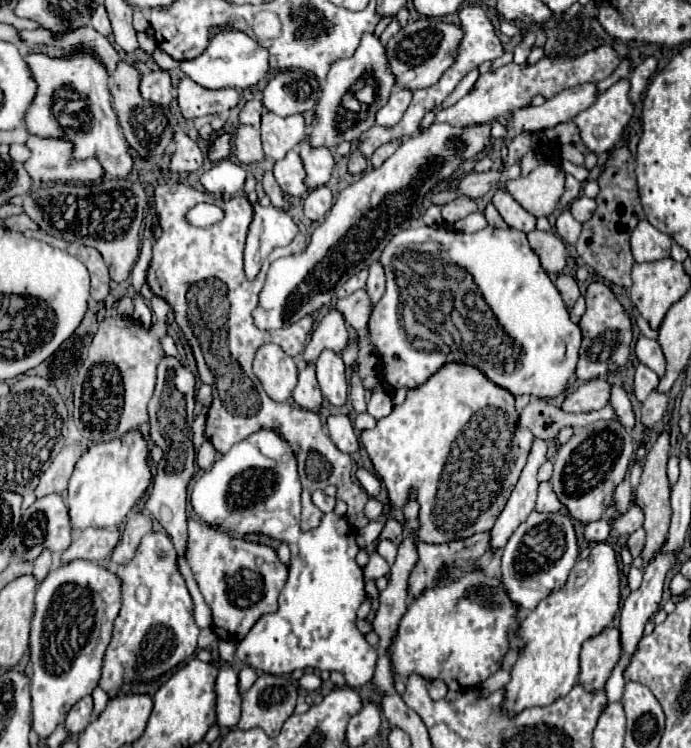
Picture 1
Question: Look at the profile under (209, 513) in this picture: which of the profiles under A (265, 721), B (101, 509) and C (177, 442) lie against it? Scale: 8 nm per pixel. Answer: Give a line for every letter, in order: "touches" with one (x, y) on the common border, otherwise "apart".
A: touches (274, 673)
B: apart
C: touches (189, 487)

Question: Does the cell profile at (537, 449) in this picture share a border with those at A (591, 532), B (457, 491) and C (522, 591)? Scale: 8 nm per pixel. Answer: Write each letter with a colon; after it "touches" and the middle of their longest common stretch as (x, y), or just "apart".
A: apart
B: touches (514, 486)
C: touches (516, 528)

